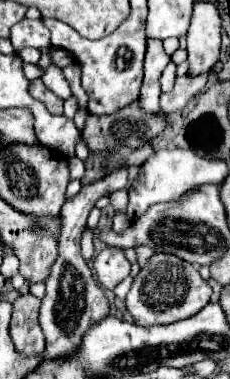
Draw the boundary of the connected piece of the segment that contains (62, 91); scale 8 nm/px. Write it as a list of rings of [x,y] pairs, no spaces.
[[[50,47],[39,48],[41,58],[37,64],[38,67],[44,69],[41,77],[43,84],[47,88],[51,88],[59,98],[67,100],[71,96],[71,88],[67,84],[67,80],[63,74],[62,69],[54,65],[50,59]]]

